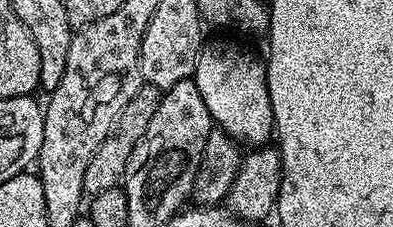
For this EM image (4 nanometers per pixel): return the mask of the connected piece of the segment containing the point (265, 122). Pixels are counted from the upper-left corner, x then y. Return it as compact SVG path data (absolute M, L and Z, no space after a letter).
M213 43L202 46L197 54L197 67L192 80L211 113L214 124L228 133L238 144L265 145L274 138L275 124L271 97L267 89L265 63L248 55L241 47L229 43Z

